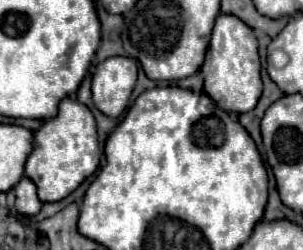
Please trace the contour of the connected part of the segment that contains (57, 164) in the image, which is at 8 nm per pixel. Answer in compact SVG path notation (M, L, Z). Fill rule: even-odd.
M71 98L59 102L59 114L47 120L37 132L33 152L27 158L25 174L35 182L41 202L55 202L69 196L85 178L89 178L101 160L95 118L91 110Z

